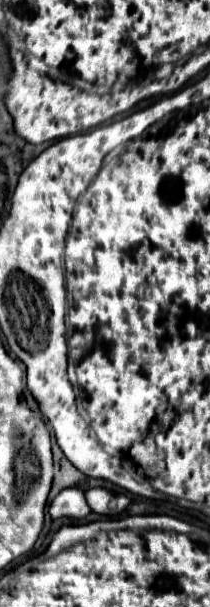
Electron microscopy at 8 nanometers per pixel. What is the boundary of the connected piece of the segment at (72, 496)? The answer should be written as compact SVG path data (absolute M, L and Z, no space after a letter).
M63 489L51 503L49 507L49 515L51 519L59 519L59 517L69 517L69 519L83 519L91 513L91 509L87 507L85 501L85 493L81 489Z

